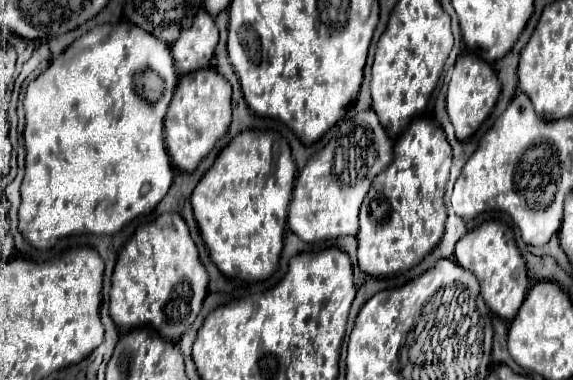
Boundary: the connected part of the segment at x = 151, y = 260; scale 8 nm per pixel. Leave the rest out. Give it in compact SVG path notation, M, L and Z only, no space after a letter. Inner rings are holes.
M164 213L154 223L138 229L118 253L110 291L110 317L122 329L132 329L150 323L162 337L178 339L198 317L202 301L206 297L206 289L208 275L198 259L198 249L188 233L184 219L180 217L180 213Z

